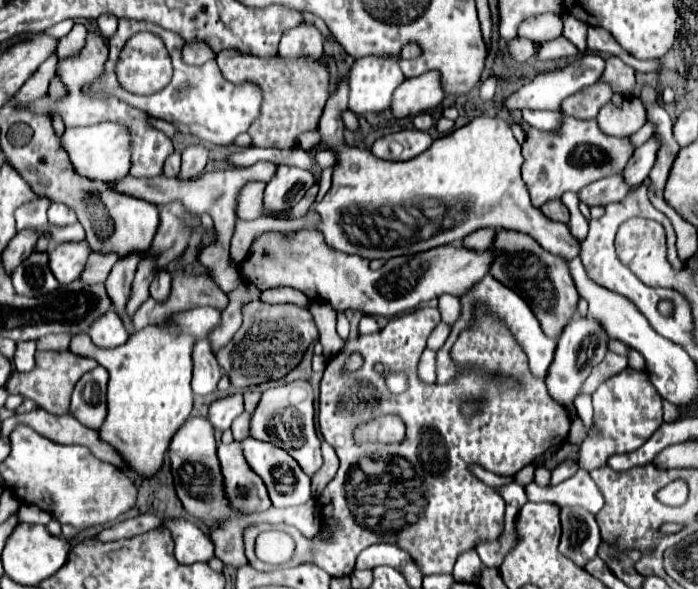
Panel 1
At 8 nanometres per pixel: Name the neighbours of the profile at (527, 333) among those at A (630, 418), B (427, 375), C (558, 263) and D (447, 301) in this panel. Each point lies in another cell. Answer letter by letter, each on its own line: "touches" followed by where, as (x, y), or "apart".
A: apart
B: touches (435, 367)
C: touches (524, 301)
D: touches (460, 312)

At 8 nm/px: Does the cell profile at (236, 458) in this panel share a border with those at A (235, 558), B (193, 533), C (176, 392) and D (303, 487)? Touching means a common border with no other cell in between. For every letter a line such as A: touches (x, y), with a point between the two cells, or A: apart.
A: touches (221, 469)
B: apart
C: apart
D: touches (256, 473)

